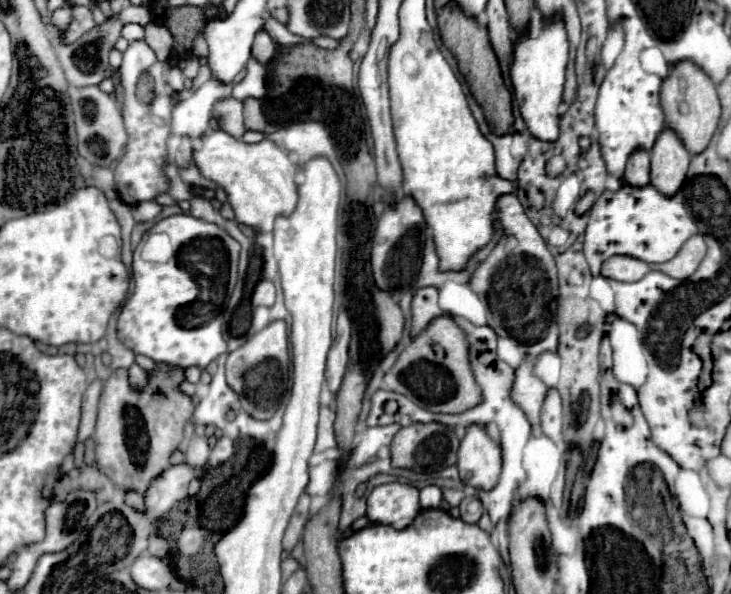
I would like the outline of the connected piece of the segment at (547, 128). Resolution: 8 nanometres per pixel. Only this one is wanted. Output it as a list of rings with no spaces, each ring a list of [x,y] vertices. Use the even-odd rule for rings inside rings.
[[[562,21],[544,23],[540,37],[520,35],[514,43],[514,61],[510,67],[510,77],[514,85],[516,103],[520,115],[532,133],[532,137],[540,141],[556,141],[558,139],[558,105],[562,103],[564,89],[564,73],[568,65],[568,39]]]

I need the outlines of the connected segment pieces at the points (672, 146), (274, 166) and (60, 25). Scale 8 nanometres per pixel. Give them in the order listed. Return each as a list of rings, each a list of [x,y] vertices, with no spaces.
[[[668,125],[660,131],[660,137],[656,137],[656,145],[650,149],[650,183],[664,195],[674,195],[688,171],[690,153],[686,151],[680,137],[676,137],[674,129],[668,129]]]
[[[218,129],[202,137],[202,147],[194,153],[194,161],[206,179],[218,183],[228,193],[236,221],[250,225],[258,233],[272,231],[274,219],[278,215],[290,215],[296,207],[298,167],[270,139],[248,145],[242,139],[234,139]]]
[[[72,5],[68,7],[62,7],[62,9],[56,9],[52,15],[50,15],[50,21],[52,25],[60,31],[60,39],[64,39],[64,33],[72,21]]]

